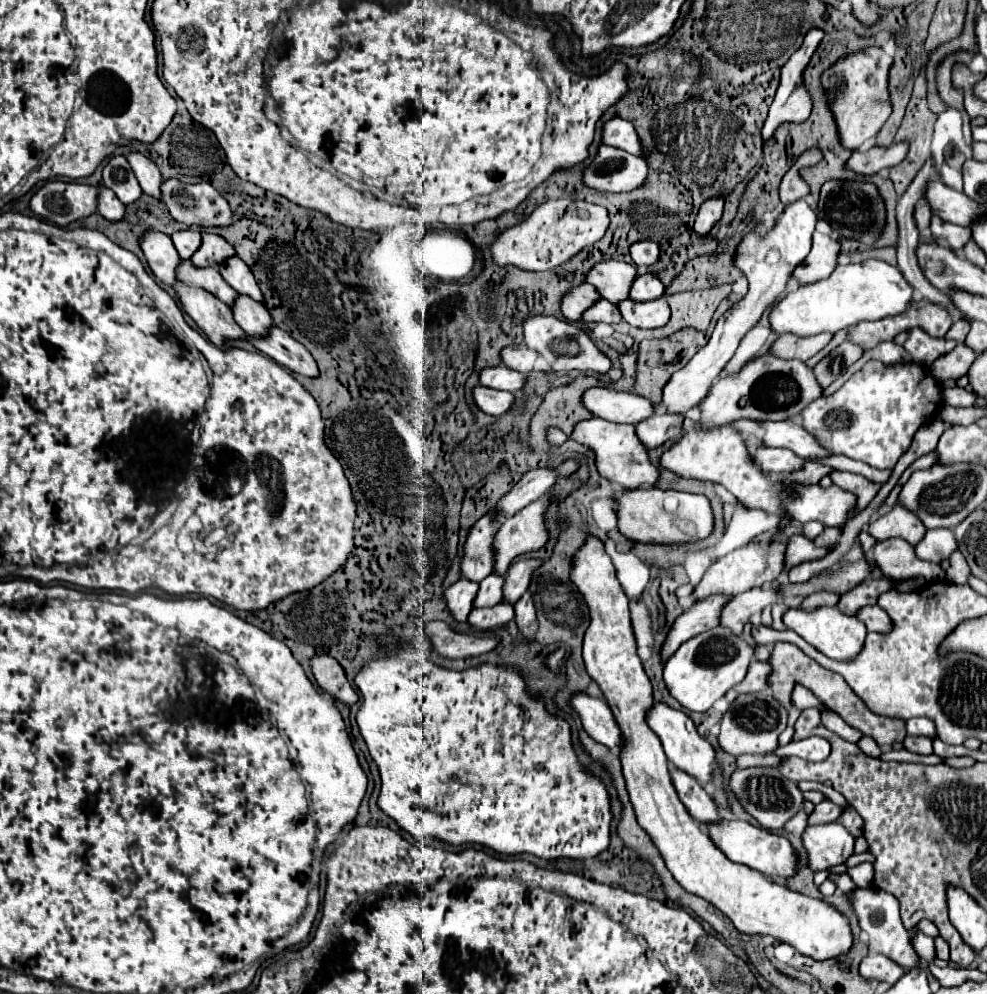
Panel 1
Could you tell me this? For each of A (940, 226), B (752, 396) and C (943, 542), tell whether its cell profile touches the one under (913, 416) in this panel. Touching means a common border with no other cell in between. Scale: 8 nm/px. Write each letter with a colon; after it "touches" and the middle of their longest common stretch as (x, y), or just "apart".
A: apart
B: touches (808, 404)
C: apart

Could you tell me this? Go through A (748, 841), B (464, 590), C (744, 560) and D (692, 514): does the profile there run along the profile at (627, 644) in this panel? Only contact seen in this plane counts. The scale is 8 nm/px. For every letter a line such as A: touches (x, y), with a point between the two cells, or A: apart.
A: touches (738, 862)
B: apart
C: apart
D: apart

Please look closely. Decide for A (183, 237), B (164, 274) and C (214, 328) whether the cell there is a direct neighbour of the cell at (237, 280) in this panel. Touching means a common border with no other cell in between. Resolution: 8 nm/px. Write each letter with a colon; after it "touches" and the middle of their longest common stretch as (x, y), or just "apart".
A: apart
B: apart
C: apart

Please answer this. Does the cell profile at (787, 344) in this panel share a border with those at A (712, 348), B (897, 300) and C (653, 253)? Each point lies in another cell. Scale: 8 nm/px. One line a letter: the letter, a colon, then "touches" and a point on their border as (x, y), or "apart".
A: apart
B: touches (809, 335)
C: apart

